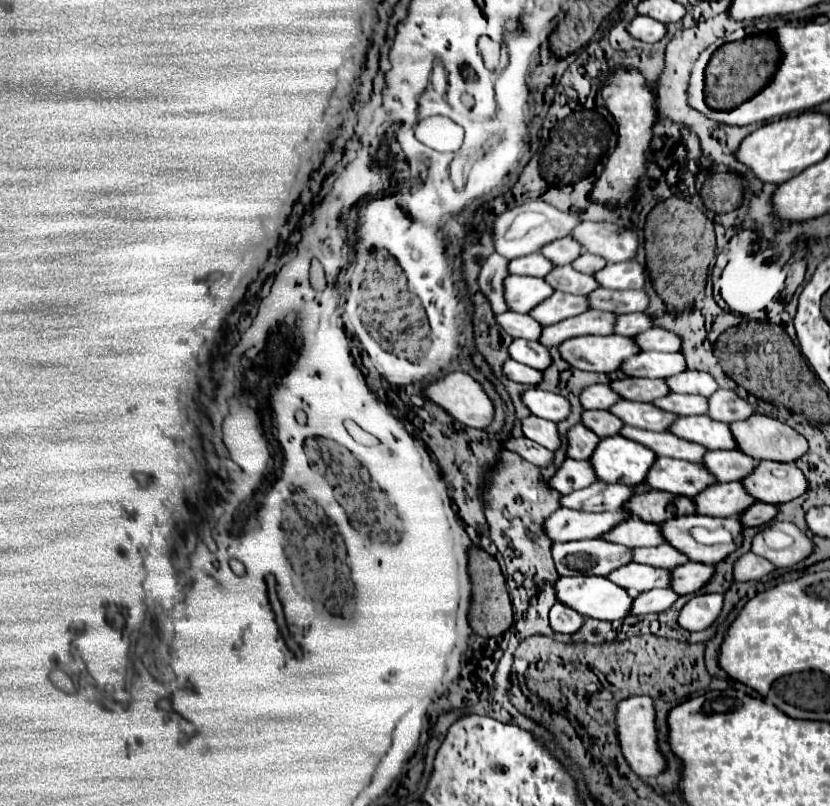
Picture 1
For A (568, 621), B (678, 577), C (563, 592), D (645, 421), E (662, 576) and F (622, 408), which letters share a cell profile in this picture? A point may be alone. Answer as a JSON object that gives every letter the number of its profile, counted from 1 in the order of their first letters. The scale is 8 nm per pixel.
{"A":1,"B":2,"C":3,"D":4,"E":5,"F":4}

